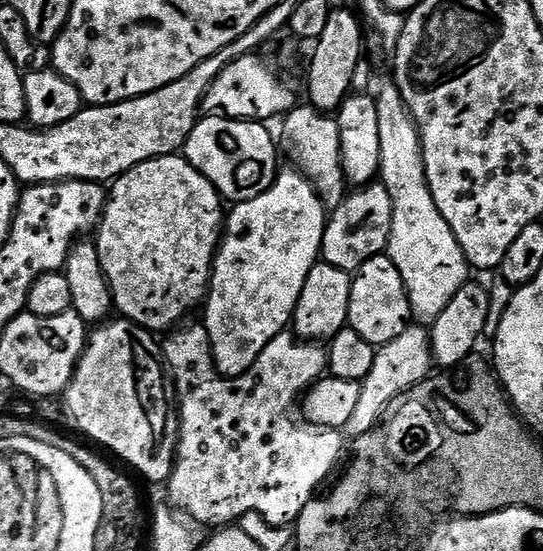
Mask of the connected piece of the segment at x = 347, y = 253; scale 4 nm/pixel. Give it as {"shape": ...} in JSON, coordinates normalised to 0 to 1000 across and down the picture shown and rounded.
{"shape":[[[687,330],[643,350],[602,397],[591,470],[637,495],[657,495],[669,479],[716,448],[724,390],[720,356],[702,330]]]}

